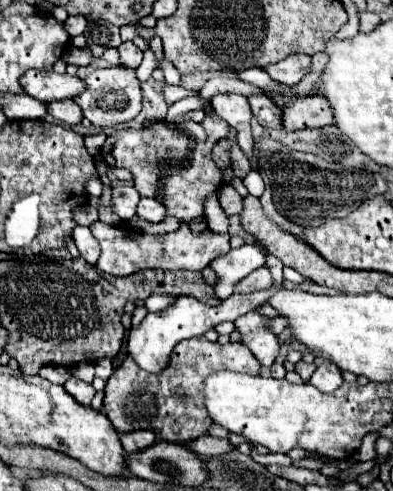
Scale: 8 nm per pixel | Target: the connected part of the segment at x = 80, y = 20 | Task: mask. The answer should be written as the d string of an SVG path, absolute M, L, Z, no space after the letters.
M73 15L73 17L69 17L69 19L63 23L65 31L67 31L71 37L81 35L81 33L85 31L85 25L87 25L87 19L85 19L83 15Z

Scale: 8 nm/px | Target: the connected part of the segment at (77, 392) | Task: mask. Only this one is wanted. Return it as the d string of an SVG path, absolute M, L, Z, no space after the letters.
M71 377L71 379L65 383L65 389L67 389L67 393L73 395L81 405L89 405L91 399L93 399L93 395L95 395L93 385L89 385L89 383L85 383L85 381L77 379L77 377Z

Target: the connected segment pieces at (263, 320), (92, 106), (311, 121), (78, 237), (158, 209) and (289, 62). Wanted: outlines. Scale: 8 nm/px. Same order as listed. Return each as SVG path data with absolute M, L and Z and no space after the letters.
M249 311L235 321L235 327L241 333L241 341L255 353L257 361L263 367L271 367L281 345L277 335L269 329L267 317L257 311Z
M133 41L121 43L117 47L121 63L109 69L97 69L85 77L85 93L75 97L75 103L81 107L83 115L97 127L117 127L125 121L131 121L141 111L141 83L135 75L137 65L141 65L143 51L139 51Z
M311 95L291 101L289 107L283 109L283 127L287 131L295 129L319 129L333 125L333 111L329 101L323 95Z
M77 225L75 231L73 231L73 239L75 239L75 245L77 245L81 257L83 257L89 265L95 265L97 259L99 259L99 245L97 245L97 239L93 237L91 229Z
M141 199L137 207L137 215L151 221L151 223L161 223L165 219L165 205L161 205L159 199Z
M289 55L287 59L279 61L277 65L267 65L265 71L271 75L273 81L279 81L283 85L297 85L303 81L303 77L311 71L311 57L309 55Z

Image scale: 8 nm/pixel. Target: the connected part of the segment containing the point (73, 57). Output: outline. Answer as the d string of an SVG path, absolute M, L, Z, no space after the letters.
M71 47L71 49L69 49L69 53L65 53L65 55L63 55L63 59L65 59L65 63L75 63L75 65L79 67L79 65L87 65L93 57L91 57L89 53L85 53L85 51L81 51L81 49L77 49L77 47Z

